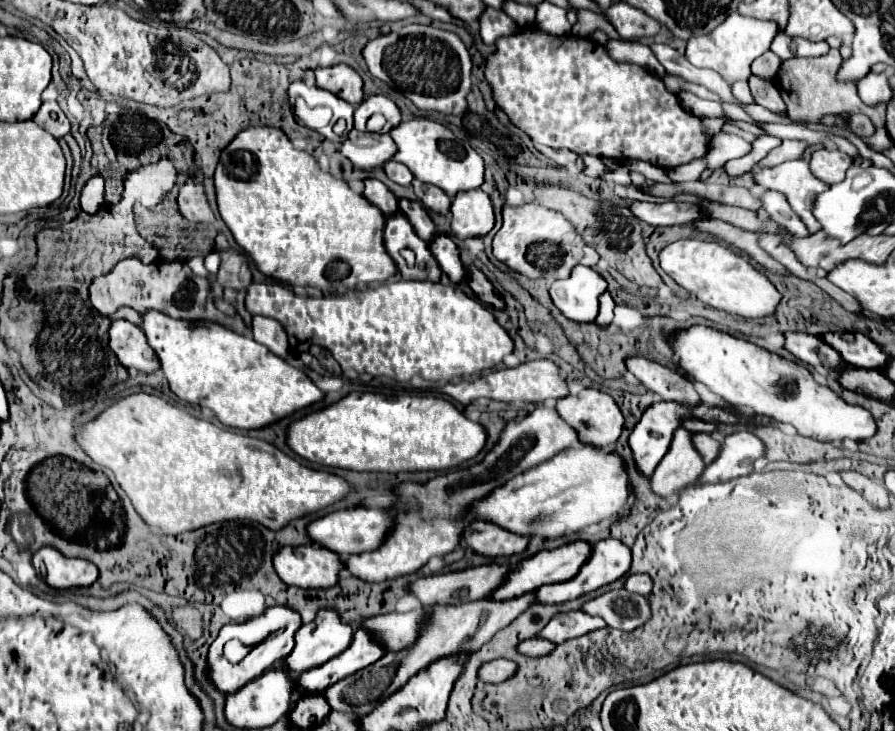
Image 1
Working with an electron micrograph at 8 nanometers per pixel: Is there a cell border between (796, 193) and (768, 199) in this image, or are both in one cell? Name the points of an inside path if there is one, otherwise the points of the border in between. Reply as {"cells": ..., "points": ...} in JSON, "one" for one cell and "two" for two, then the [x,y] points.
{"cells":"two","points":[[771,191],[782,193],[786,197],[791,209],[801,218],[801,221],[807,226],[810,233]]}

